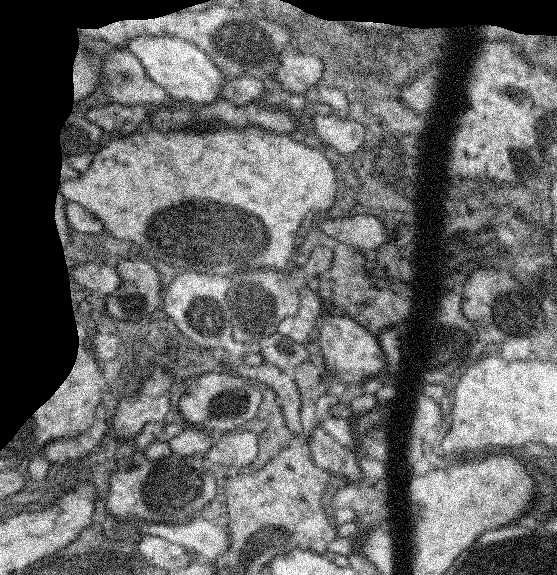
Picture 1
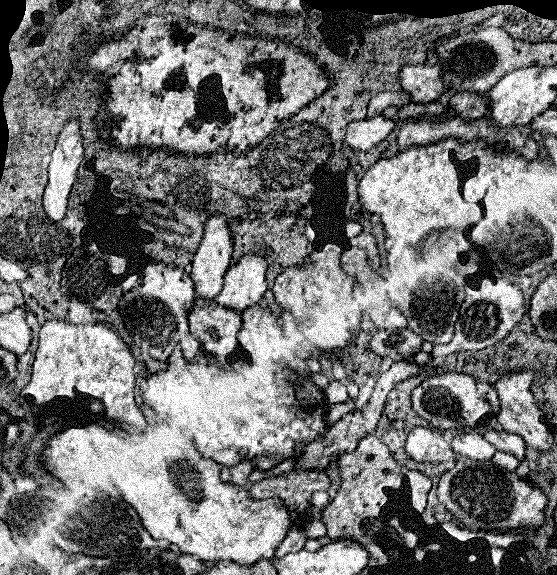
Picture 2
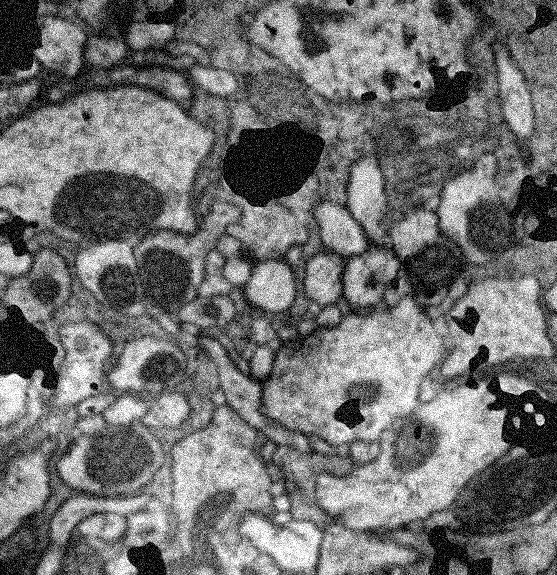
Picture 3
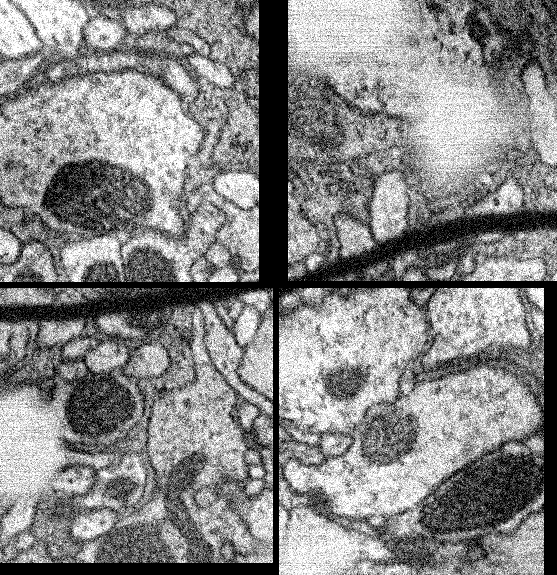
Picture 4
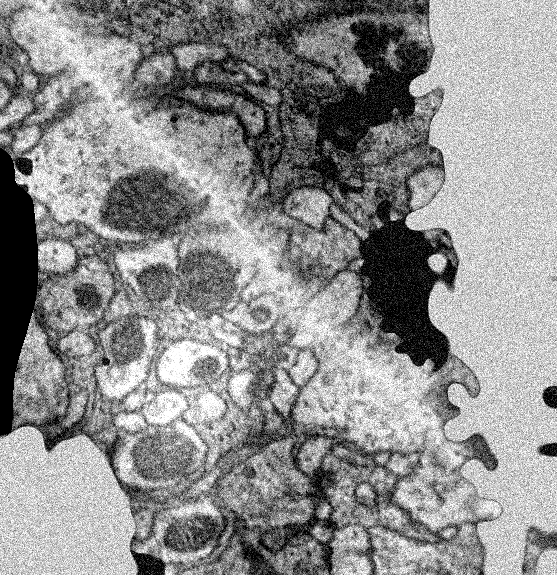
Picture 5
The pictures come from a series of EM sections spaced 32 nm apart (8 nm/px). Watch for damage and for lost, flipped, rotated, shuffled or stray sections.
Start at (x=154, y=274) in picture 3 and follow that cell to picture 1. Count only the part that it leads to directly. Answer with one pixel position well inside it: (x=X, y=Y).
(x=260, y=301)

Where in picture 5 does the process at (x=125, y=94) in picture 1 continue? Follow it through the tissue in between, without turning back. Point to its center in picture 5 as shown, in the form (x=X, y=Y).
(x=51, y=53)

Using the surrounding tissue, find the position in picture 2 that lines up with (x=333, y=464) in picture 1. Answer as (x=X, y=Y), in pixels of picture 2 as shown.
(x=332, y=447)

